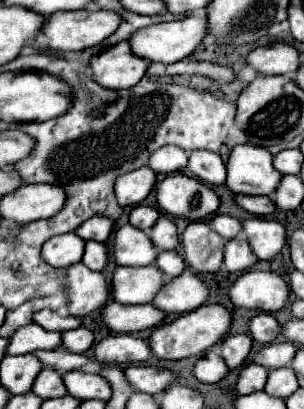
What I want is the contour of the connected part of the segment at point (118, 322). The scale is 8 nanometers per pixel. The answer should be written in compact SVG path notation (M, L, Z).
M108 302L102 310L102 320L114 332L140 332L160 326L166 320L166 312L158 310L154 304L122 306L118 302Z

